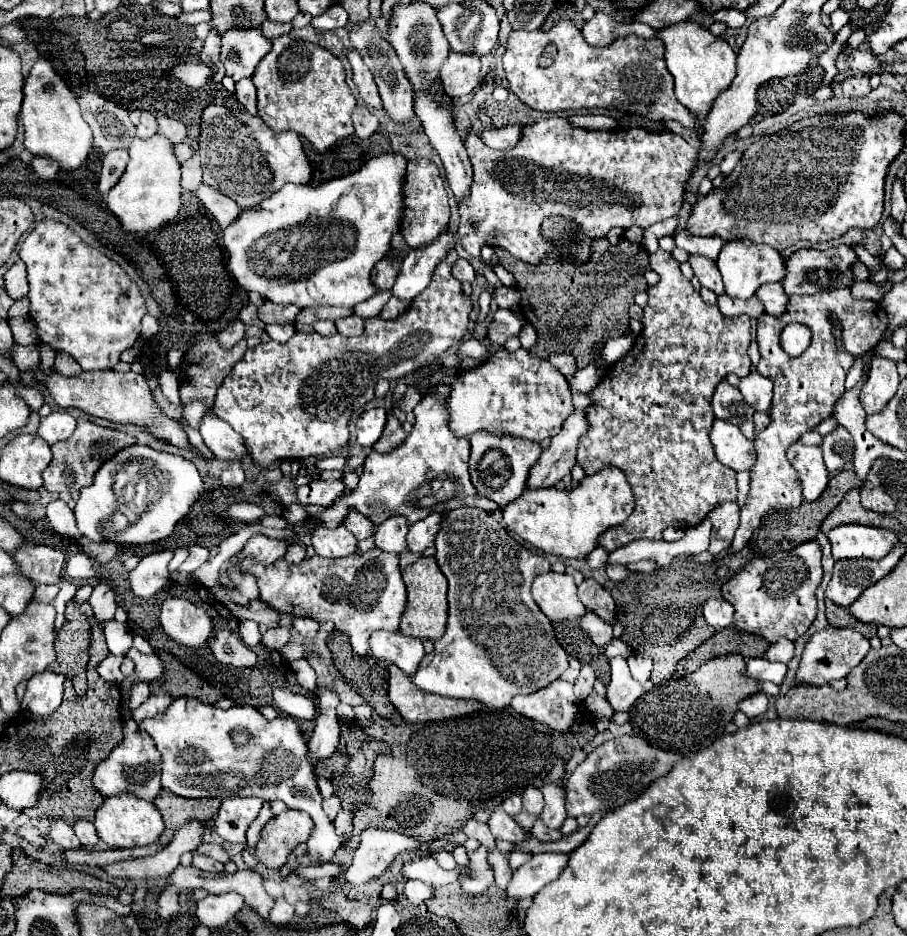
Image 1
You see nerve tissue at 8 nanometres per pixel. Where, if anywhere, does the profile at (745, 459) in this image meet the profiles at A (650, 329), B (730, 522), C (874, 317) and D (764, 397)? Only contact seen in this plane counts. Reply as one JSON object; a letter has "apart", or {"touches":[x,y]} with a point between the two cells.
{"A":{"touches":[714,451]},"B":"apart","C":{"touches":[755,456]},"D":"apart"}

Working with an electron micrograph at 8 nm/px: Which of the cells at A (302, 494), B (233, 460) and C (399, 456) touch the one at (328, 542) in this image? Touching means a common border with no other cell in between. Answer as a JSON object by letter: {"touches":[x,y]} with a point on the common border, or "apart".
{"A":"apart","B":"apart","C":{"touches":[327,526]}}

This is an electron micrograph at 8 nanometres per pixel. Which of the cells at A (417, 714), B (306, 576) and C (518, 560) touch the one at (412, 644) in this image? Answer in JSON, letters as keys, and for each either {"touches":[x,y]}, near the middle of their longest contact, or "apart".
{"A":{"touches":[403,671]},"B":{"touches":[377,630]},"C":{"touches":[418,665]}}

